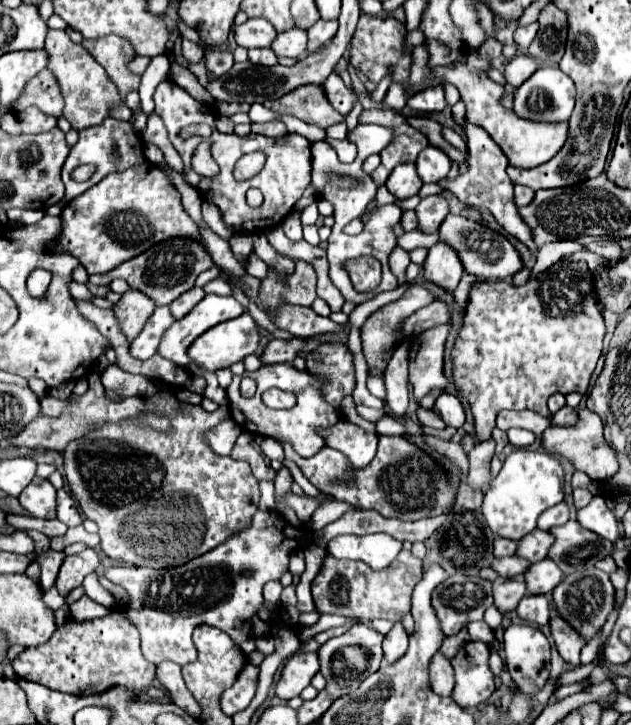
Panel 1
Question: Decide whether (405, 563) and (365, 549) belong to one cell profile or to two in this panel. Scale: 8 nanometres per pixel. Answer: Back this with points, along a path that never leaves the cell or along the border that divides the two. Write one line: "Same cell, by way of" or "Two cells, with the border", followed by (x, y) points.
Two cells, with the border (327, 554), (332, 554), (336, 559), (341, 560), (363, 561), (373, 570), (384, 570), (392, 564), (392, 561), (396, 560), (400, 551), (403, 550)

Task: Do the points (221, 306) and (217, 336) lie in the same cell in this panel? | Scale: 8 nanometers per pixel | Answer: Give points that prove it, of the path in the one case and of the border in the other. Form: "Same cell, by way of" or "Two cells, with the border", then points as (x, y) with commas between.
Two cells, with the border (192, 346), (192, 343), (202, 333), (206, 333), (208, 329), (224, 321), (238, 318), (242, 313), (245, 313)

